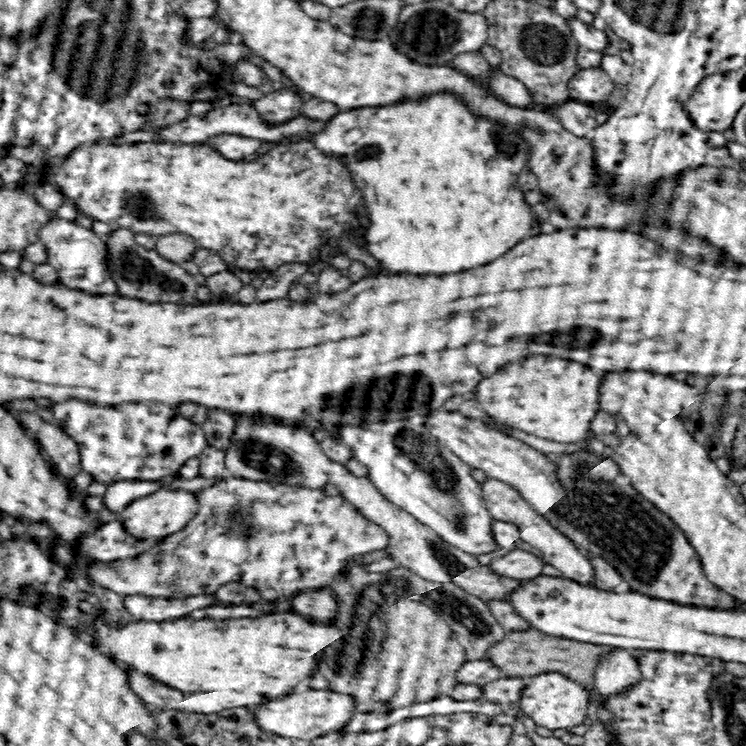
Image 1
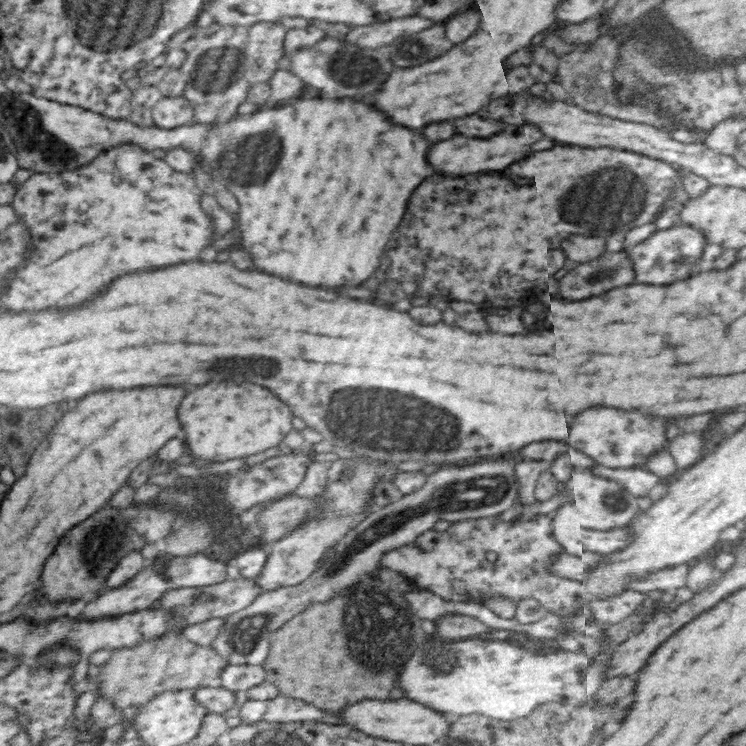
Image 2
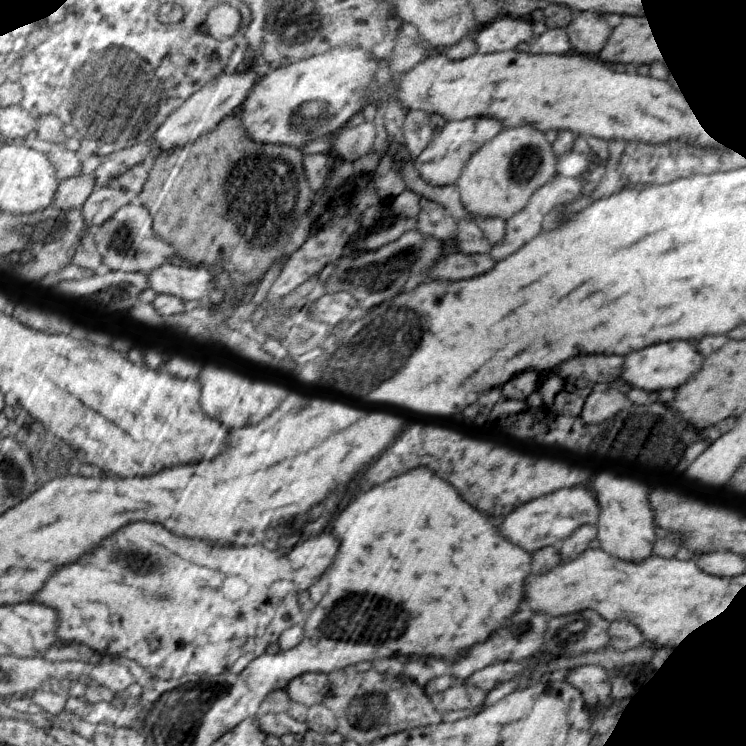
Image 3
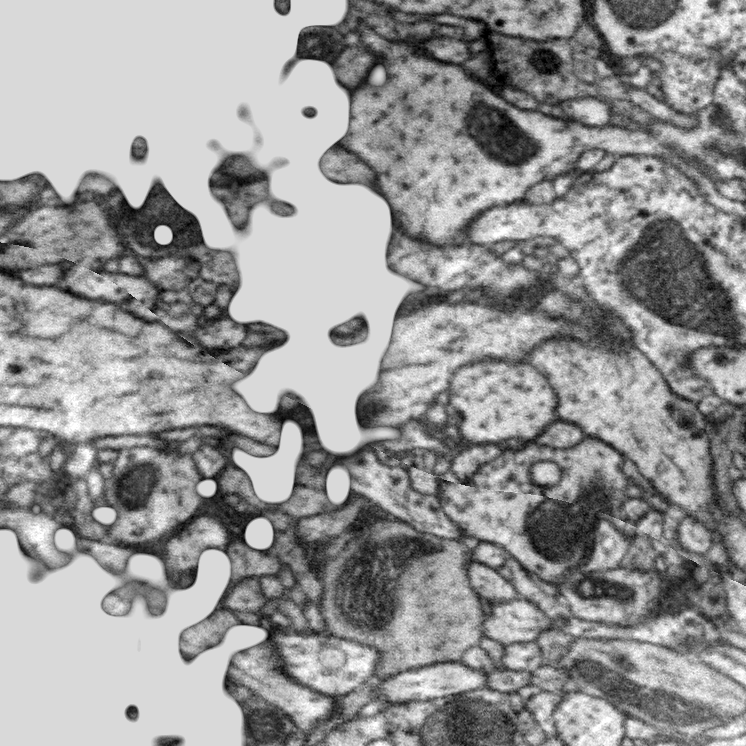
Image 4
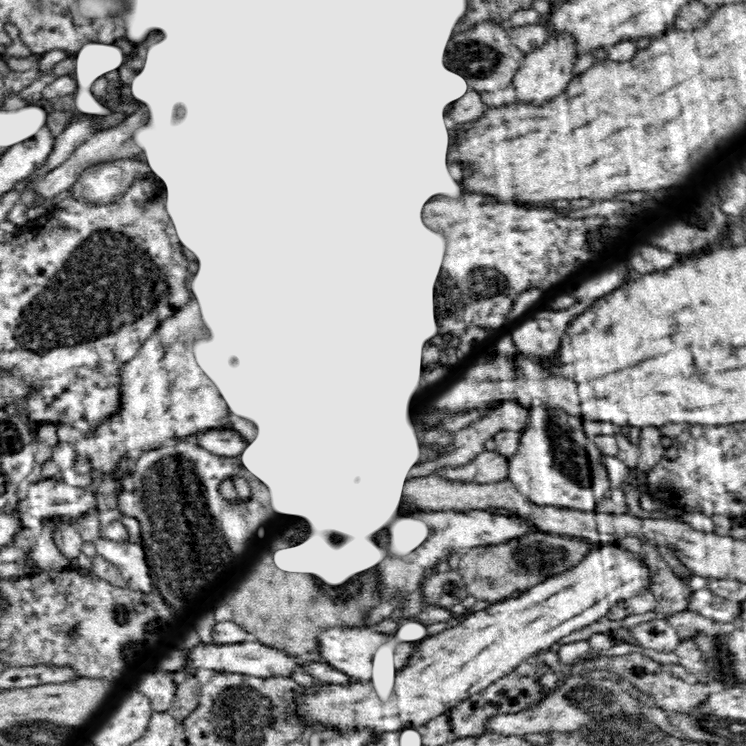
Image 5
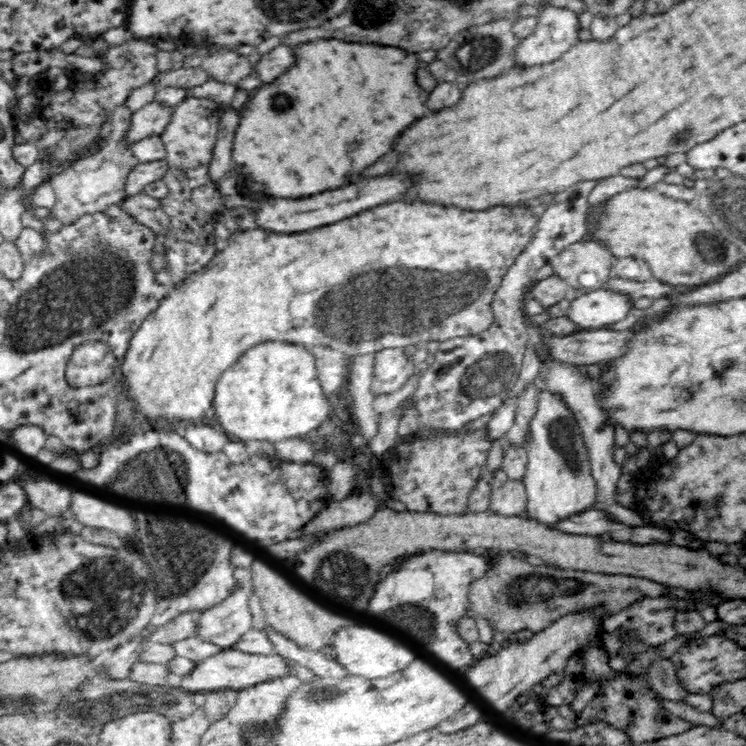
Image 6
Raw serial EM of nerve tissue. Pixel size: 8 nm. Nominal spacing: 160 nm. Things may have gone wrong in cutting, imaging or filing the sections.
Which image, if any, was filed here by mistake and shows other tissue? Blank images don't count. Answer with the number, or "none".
none

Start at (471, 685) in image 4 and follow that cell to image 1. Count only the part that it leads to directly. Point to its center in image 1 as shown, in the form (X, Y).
(303, 716)

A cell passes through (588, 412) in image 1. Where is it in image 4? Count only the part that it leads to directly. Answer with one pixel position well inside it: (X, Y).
(490, 401)

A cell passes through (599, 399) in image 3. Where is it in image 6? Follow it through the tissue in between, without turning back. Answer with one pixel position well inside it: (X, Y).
(576, 259)

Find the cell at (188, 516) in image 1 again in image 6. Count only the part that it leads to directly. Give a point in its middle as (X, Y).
(558, 481)

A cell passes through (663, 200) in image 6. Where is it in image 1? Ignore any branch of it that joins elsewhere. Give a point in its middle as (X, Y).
(8, 220)

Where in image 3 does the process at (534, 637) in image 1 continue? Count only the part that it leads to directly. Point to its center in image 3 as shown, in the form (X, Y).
(0, 251)

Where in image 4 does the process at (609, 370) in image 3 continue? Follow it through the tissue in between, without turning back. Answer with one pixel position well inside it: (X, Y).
(177, 318)

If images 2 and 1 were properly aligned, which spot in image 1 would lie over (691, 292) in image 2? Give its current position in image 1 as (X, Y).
(66, 299)

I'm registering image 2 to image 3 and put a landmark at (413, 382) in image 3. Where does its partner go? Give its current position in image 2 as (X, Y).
(426, 382)

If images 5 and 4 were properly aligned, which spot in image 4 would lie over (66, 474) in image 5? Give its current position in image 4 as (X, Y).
(703, 466)

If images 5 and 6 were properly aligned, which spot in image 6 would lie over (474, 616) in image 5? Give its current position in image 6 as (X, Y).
(477, 653)

